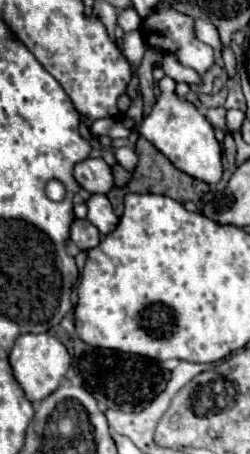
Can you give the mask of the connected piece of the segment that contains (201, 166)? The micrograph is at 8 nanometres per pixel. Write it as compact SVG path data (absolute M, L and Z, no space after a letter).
M168 76L160 80L162 94L156 100L156 106L152 108L150 116L144 118L144 122L136 128L140 136L150 140L178 170L184 174L190 174L192 178L198 178L206 182L208 186L216 186L222 178L222 150L218 140L214 138L214 130L210 122L186 100L178 98L174 94L176 82Z

